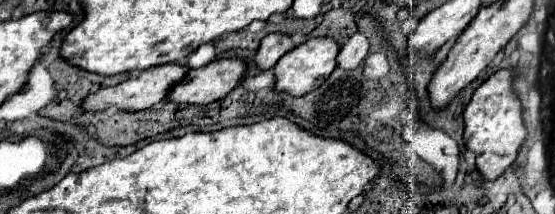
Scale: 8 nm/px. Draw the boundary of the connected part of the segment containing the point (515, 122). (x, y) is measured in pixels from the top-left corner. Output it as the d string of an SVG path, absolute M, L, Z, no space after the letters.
M499 70L489 80L485 80L473 94L471 102L467 104L465 116L465 132L463 140L467 150L475 152L477 156L477 170L483 180L499 178L517 158L517 152L527 136L521 118L521 102L515 96L511 84L515 78L515 70Z

